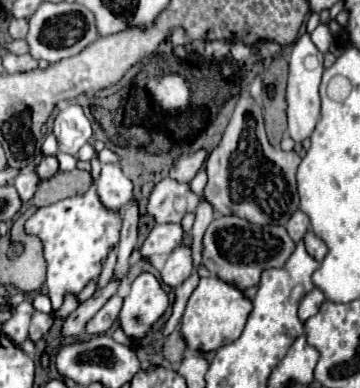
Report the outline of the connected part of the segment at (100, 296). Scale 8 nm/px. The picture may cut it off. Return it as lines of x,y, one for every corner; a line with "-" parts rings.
110,281
102,291
96,291
86,303
78,305
78,309
72,311
70,317
64,321
64,325
62,325
62,337
78,337
78,335
82,335
86,323
116,293
116,289
118,289
118,283
116,281

